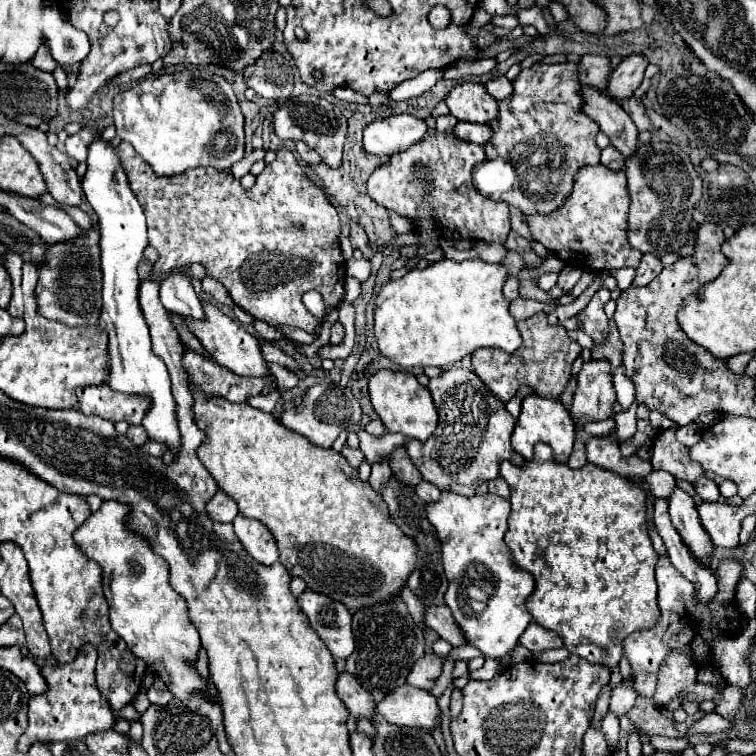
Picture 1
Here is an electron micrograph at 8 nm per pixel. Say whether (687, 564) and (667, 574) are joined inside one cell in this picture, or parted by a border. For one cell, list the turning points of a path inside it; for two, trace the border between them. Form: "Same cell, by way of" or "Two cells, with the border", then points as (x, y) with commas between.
Two cells, with the border (667, 555), (670, 557), (670, 562), (672, 562), (674, 568), (696, 587), (697, 597), (701, 602)

